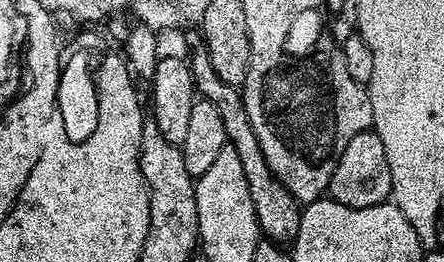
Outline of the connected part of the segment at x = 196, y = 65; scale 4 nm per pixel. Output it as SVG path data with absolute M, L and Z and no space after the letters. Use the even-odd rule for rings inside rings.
M198 44L194 55L189 55L188 61L197 93L205 101L212 103L216 112L220 112L220 116L224 120L227 143L232 148L236 148L236 152L240 155L240 164L244 167L244 177L248 180L248 192L252 192L252 204L256 208L259 231L269 241L279 244L293 243L294 237L300 232L303 207L268 168L268 160L264 160L264 152L260 150L260 140L256 138L256 132L252 130L252 124L248 120L248 112L244 108L244 100L239 87L230 86L224 80L220 80L220 76L216 76L205 45Z

